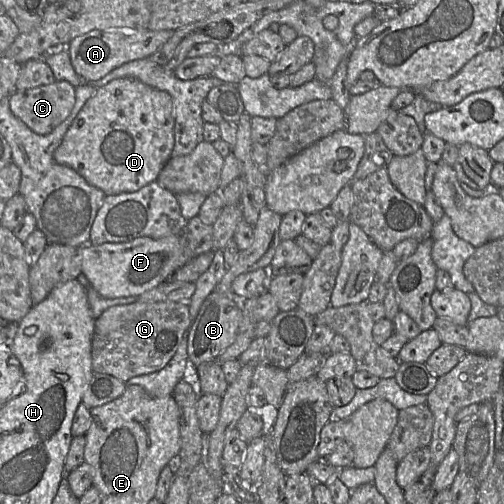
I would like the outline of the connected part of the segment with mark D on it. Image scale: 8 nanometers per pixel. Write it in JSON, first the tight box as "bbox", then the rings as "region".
{"bbox":[54,78,174,196],"region":[[[118,78],[95,90],[54,151],[55,162],[79,173],[106,196],[135,192],[156,181],[174,146],[171,96],[133,78]]]}

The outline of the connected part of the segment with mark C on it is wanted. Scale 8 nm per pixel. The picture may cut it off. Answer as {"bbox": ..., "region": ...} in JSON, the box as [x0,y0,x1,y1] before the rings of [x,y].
{"bbox":[9,81,75,135],"region":[[[67,81],[14,91],[9,95],[12,113],[39,135],[51,133],[71,113],[75,89]]]}

